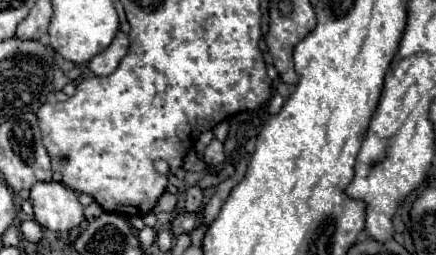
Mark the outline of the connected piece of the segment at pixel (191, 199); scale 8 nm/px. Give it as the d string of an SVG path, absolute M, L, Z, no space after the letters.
M199 186L189 188L186 194L185 210L188 212L196 212L199 210L203 202L203 192Z

